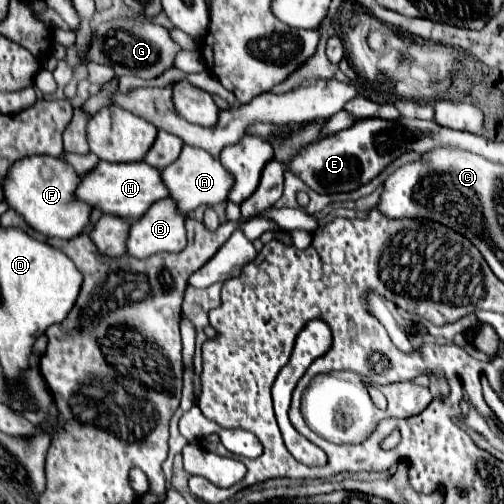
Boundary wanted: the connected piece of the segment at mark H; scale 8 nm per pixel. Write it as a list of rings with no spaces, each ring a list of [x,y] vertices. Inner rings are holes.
[[[98,161],[98,165],[82,175],[80,185],[76,187],[76,199],[82,203],[90,203],[94,209],[114,215],[120,219],[136,221],[140,219],[152,203],[168,197],[168,189],[162,183],[160,171],[150,167],[144,161],[138,163],[108,163],[108,161]]]

